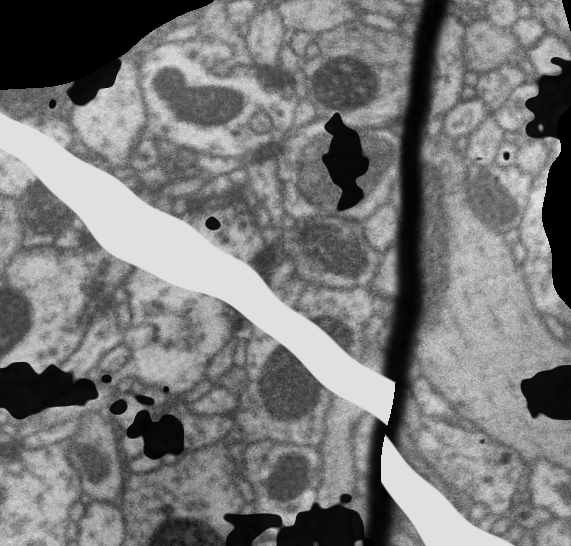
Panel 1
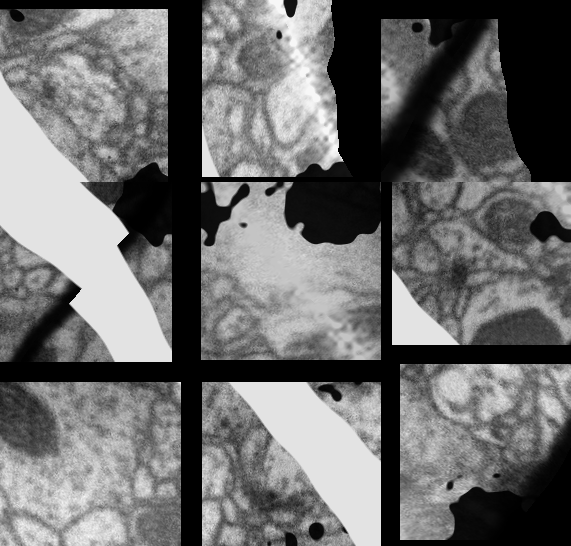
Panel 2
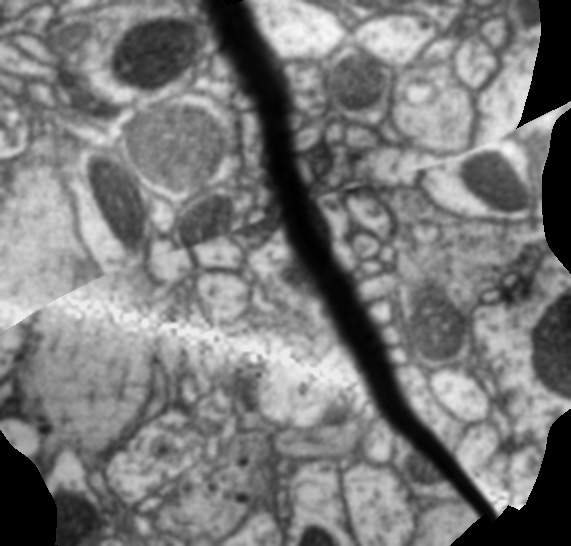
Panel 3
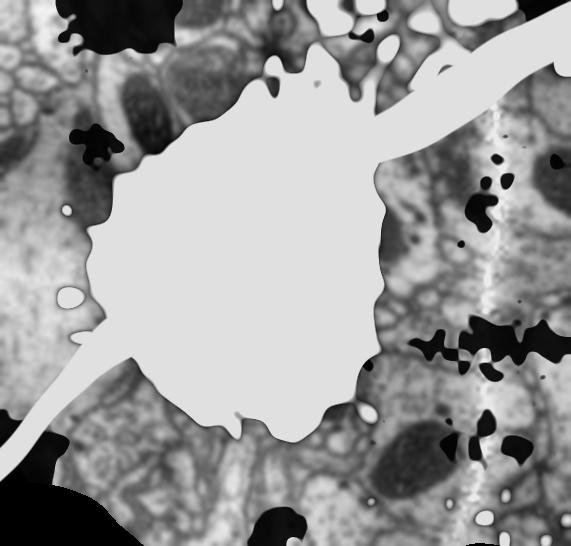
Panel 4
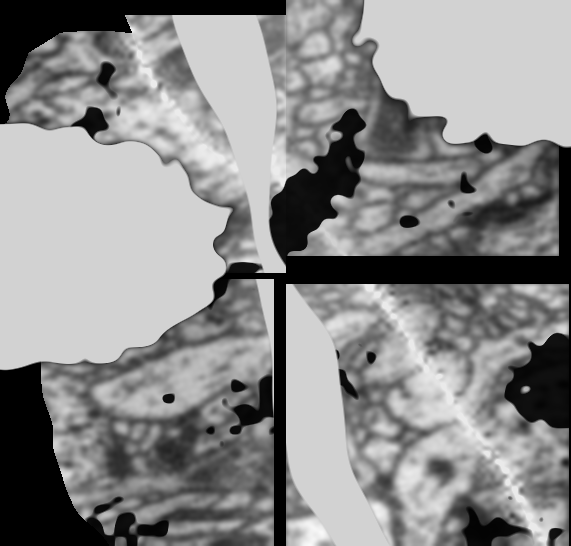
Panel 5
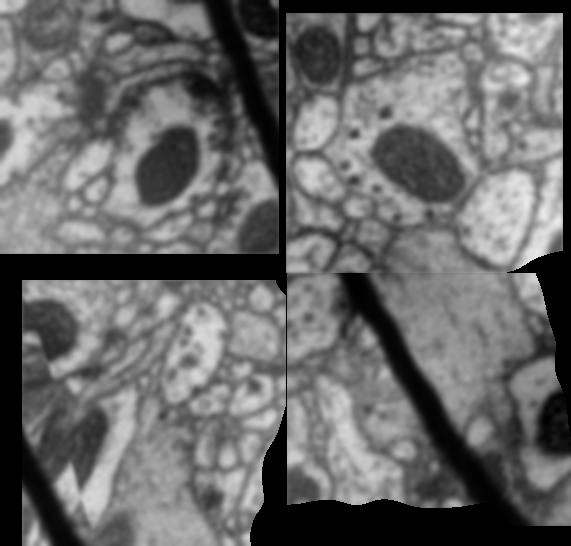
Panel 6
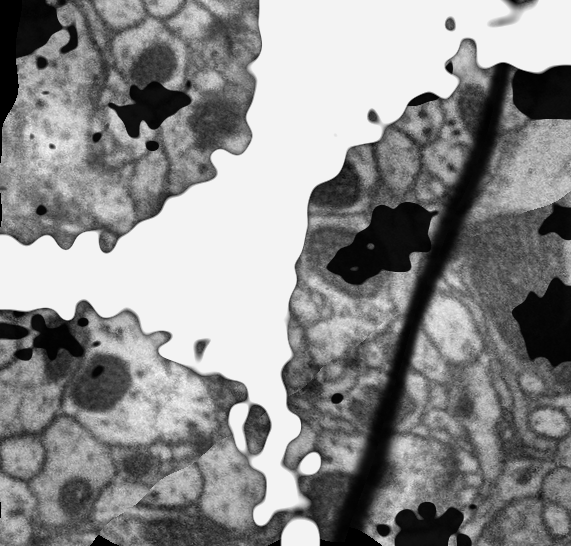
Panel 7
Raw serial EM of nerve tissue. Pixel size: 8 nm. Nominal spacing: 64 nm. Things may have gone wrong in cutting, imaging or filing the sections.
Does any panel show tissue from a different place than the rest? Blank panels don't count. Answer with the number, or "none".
5

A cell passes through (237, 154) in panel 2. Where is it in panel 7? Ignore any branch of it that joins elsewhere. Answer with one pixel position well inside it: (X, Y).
(77, 466)

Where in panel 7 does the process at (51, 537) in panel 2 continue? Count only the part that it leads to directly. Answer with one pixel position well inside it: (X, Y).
(154, 61)

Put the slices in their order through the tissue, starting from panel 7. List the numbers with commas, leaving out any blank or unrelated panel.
7, 1, 4, 6, 3, 2

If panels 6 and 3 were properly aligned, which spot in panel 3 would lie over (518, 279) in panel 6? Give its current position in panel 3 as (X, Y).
(20, 335)

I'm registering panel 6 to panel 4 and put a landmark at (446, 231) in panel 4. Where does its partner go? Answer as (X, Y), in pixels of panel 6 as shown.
(102, 170)

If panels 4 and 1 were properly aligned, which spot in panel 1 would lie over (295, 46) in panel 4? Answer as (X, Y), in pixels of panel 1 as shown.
(254, 142)

